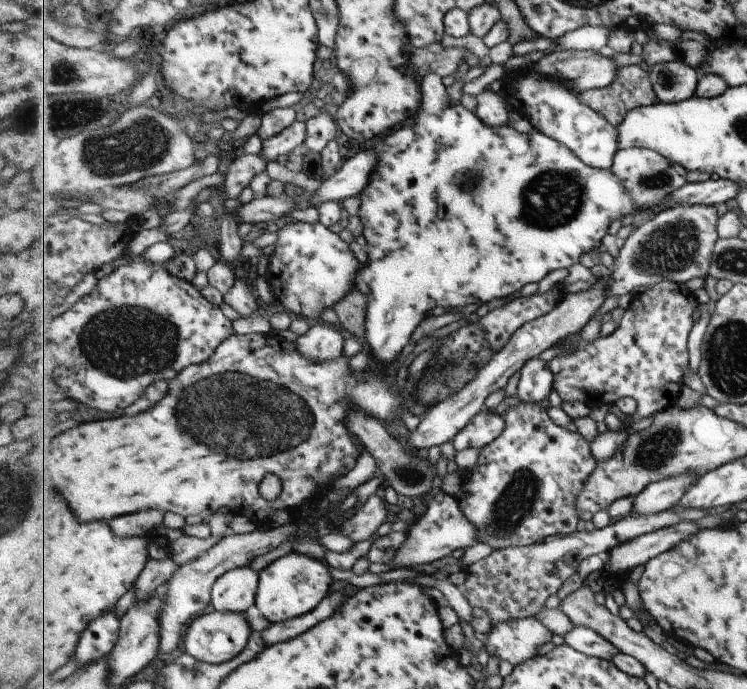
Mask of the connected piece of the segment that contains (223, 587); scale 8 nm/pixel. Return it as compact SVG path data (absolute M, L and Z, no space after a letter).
M252 566L230 570L213 586L213 606L215 610L244 614L251 606L256 604L259 584L260 573L254 571Z

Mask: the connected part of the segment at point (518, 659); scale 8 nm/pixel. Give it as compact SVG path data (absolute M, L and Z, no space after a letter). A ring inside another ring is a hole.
M535 617L519 618L519 620L505 620L499 624L492 624L484 647L490 656L498 660L507 660L513 667L528 661L539 654L539 648L553 640L553 632L539 622Z

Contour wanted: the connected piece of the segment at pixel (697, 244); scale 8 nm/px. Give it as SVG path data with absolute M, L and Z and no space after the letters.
M677 204L635 228L621 244L618 257L610 269L607 298L661 284L665 280L688 283L694 278L706 278L712 265L713 252L720 238L715 205Z

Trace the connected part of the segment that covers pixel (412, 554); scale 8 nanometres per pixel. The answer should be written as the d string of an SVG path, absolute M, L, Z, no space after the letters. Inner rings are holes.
M439 490L429 503L425 513L407 530L407 540L399 548L393 562L389 562L391 568L416 568L427 566L438 560L451 556L457 548L466 549L479 542L479 528L461 512L459 504L454 496Z

